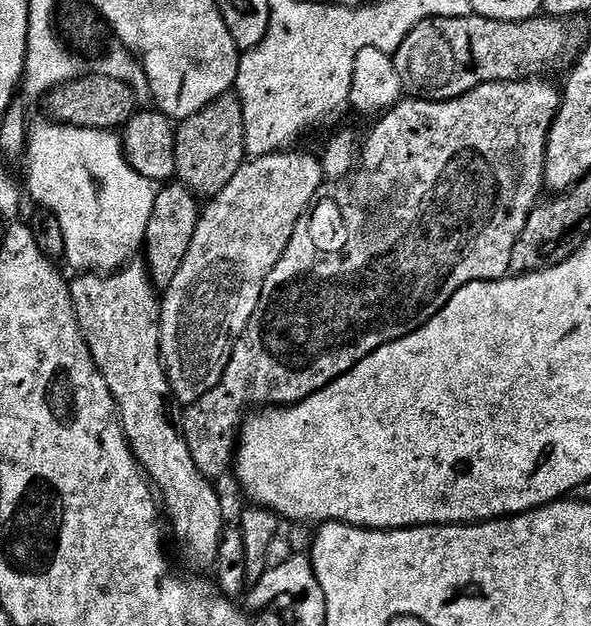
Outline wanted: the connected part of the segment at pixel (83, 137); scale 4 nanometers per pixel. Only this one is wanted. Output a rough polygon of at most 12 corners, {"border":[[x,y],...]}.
{"border":[[29,130],[34,201],[74,271],[143,248],[155,182],[117,132]]}

